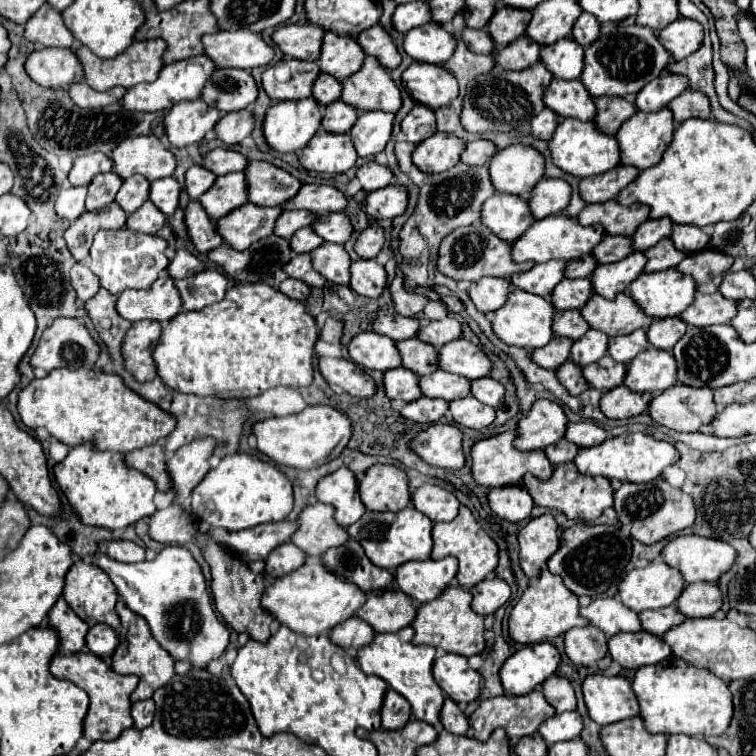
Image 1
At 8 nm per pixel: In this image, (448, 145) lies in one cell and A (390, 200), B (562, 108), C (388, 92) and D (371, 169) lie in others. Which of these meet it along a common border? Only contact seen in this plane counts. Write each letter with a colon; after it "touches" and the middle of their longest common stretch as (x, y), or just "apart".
A: apart
B: apart
C: apart
D: apart

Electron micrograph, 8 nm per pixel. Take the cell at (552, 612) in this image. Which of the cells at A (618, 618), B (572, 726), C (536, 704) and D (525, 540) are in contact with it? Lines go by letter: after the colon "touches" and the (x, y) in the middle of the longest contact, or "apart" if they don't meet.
A: touches (582, 617)
B: apart
C: apart
D: touches (538, 575)

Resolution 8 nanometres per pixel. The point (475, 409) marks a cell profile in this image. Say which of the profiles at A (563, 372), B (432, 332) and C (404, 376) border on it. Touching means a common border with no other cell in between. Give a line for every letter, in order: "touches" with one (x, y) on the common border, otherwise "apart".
A: apart
B: apart
C: apart

